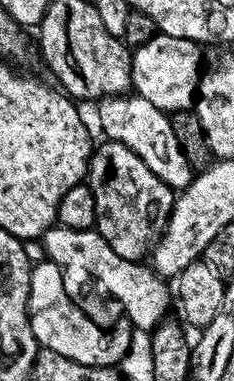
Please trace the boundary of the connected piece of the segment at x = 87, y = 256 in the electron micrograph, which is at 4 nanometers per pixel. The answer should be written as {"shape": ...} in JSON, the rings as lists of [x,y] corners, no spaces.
{"shape":[[[53,226],[40,236],[46,258],[63,269],[79,267],[87,271],[120,306],[126,310],[125,318],[139,331],[153,331],[163,319],[167,318],[172,291],[166,288],[167,280],[149,266],[141,267],[141,262],[125,259],[100,237],[97,229],[77,231],[67,227]]]}

